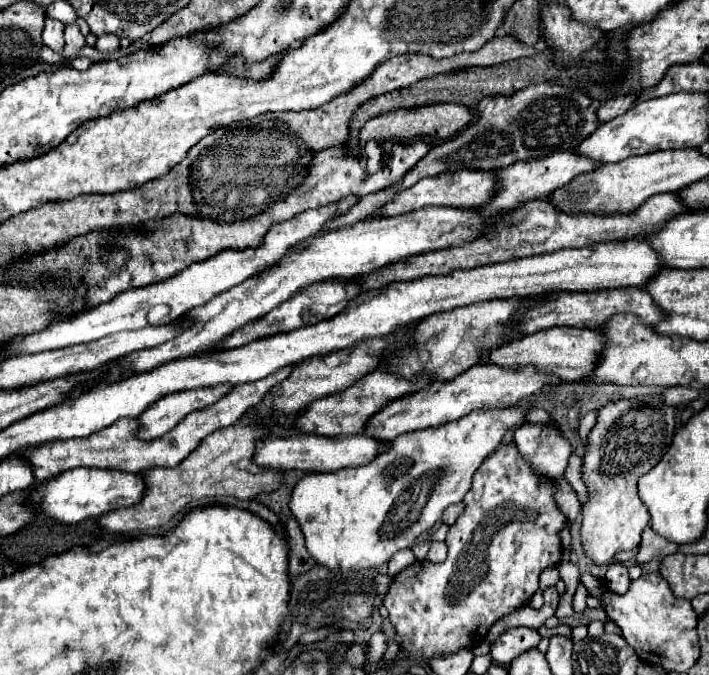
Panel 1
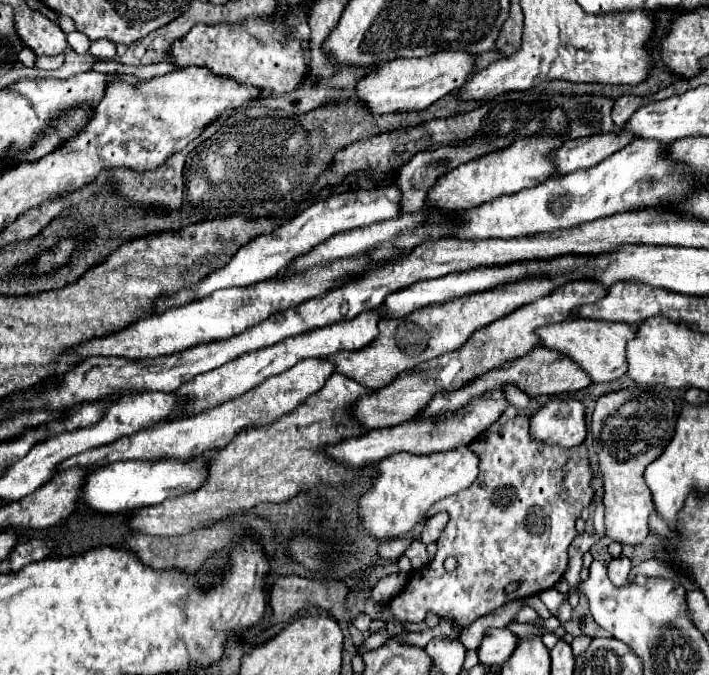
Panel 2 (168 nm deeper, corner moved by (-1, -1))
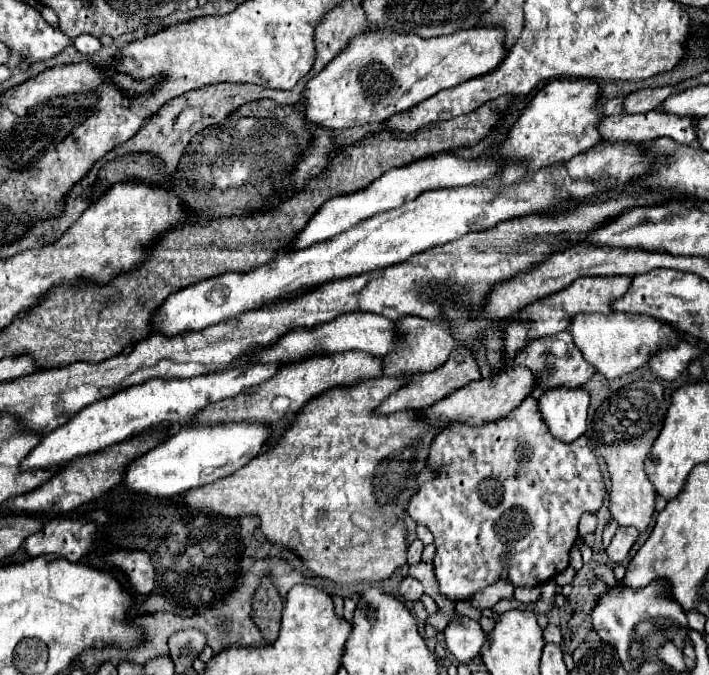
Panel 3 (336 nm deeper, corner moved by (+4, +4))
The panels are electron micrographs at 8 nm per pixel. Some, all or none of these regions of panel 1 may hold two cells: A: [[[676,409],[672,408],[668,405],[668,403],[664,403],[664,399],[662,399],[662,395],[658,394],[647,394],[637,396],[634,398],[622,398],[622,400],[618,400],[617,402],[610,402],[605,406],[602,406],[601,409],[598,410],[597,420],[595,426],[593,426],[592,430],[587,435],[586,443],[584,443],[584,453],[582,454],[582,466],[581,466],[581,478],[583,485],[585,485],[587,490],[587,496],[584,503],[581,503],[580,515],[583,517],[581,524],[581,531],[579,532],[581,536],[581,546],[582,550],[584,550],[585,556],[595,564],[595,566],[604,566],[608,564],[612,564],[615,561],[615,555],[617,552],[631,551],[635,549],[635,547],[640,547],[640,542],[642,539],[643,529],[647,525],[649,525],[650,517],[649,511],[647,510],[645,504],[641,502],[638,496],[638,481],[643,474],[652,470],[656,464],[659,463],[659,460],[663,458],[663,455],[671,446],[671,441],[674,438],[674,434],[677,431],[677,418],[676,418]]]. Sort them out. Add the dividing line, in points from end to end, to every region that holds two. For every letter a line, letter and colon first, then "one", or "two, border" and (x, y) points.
A: one

